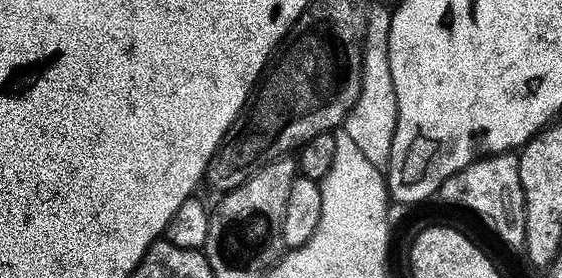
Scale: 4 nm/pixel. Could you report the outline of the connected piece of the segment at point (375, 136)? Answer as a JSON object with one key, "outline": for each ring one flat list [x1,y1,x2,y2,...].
{"outline":[[372,24,367,31,367,43,363,49,363,86,361,95,347,116,345,132,364,153,365,159,377,168,386,170,393,155,393,139,397,135,397,91,393,87,393,67,389,67,388,26]]}

